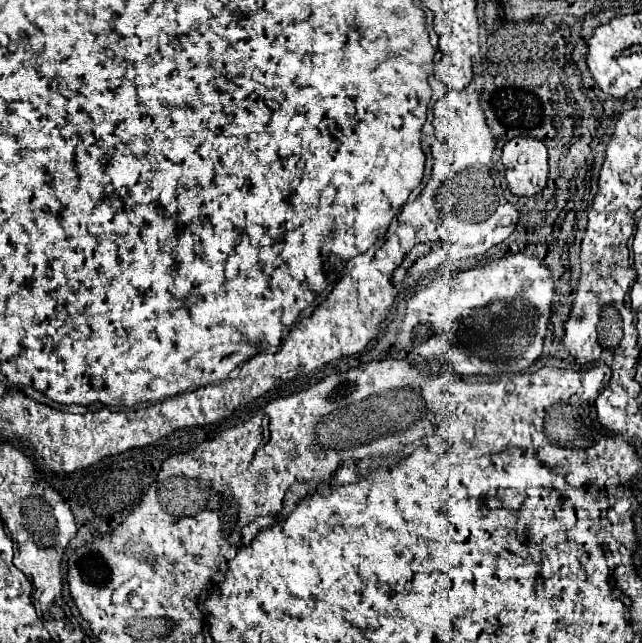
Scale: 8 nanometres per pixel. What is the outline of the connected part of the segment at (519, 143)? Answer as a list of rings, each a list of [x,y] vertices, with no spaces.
[[[518,136],[502,150],[502,164],[506,166],[506,180],[512,194],[534,196],[544,190],[548,180],[548,154],[544,142]]]

